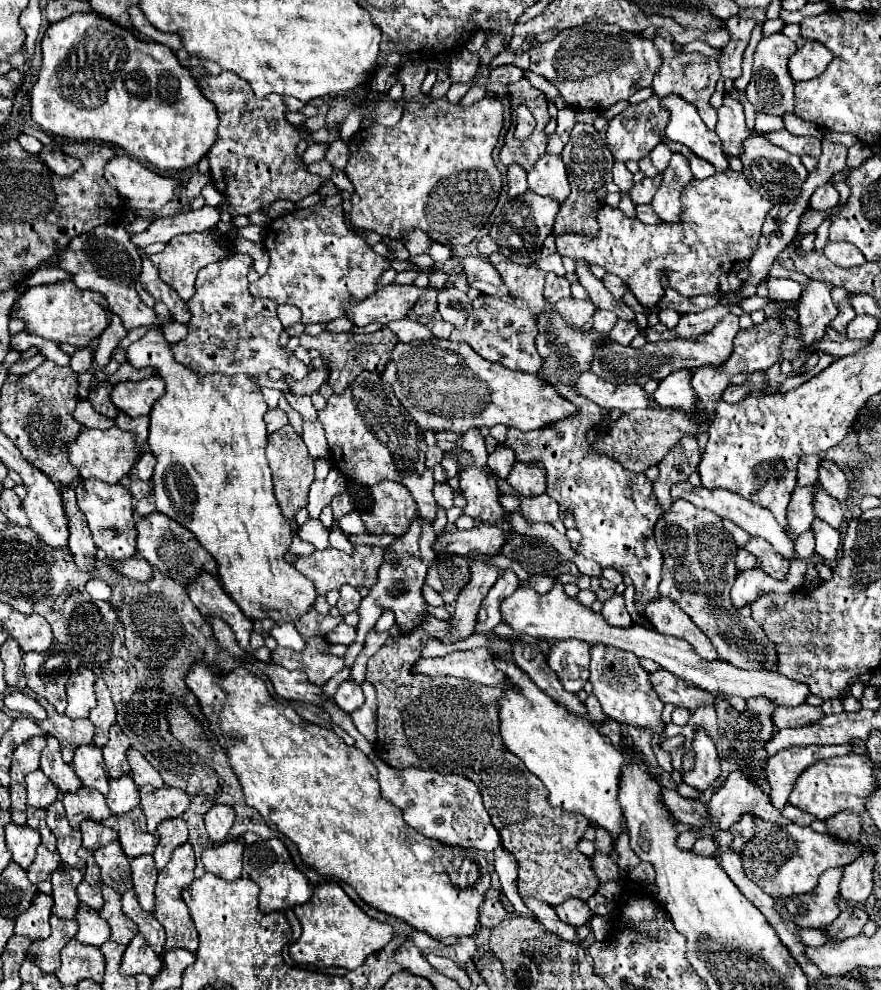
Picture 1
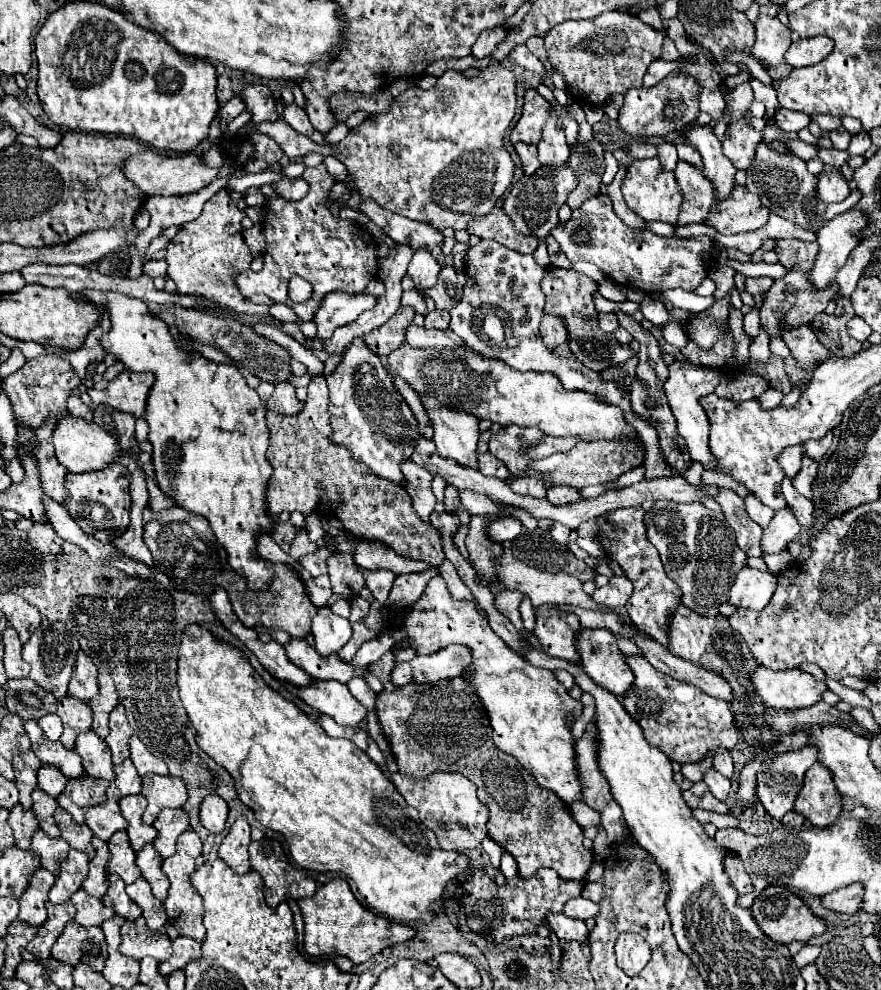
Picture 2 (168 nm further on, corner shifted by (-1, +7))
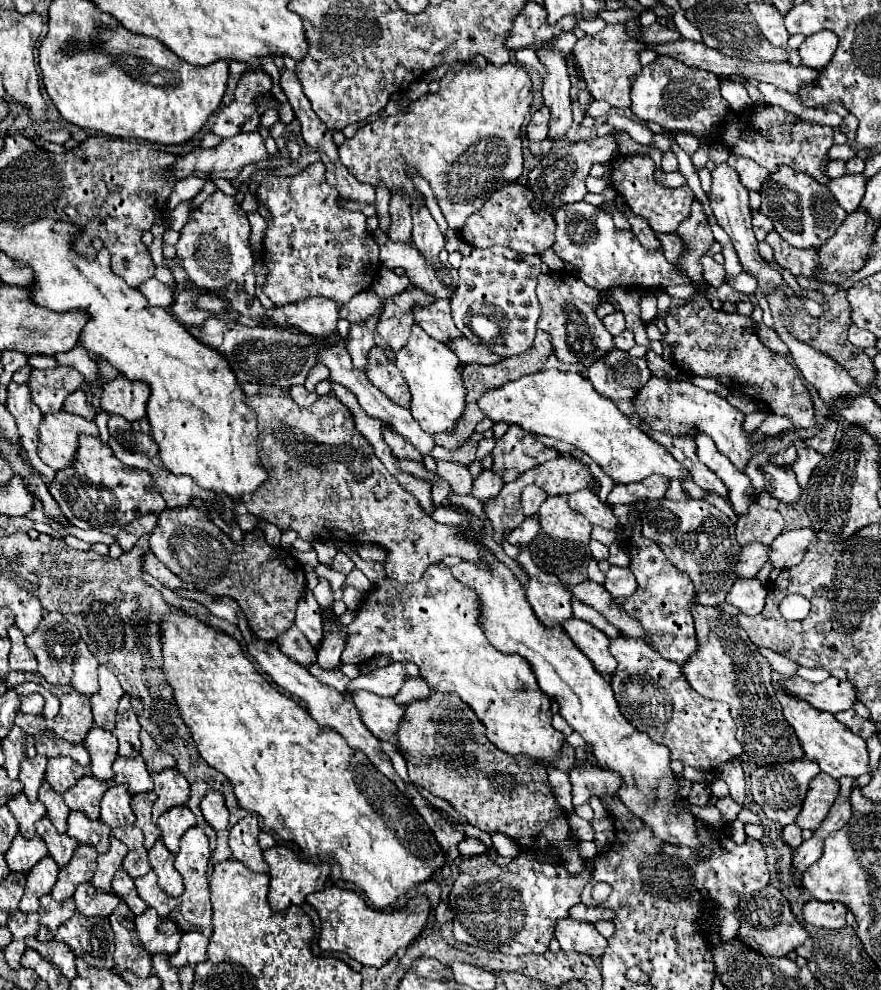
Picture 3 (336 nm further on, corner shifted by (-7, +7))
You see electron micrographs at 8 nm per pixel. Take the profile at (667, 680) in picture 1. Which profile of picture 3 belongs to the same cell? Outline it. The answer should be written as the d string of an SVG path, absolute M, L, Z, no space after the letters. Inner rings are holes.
M619 636L611 640L611 654L617 660L617 672L611 676L611 686L615 692L615 698L619 702L619 708L623 716L641 732L647 732L653 742L665 744L671 750L673 760L681 760L685 766L695 766L701 770L715 770L721 762L739 758L743 752L743 746L735 738L735 722L727 710L725 702L711 702L709 698L703 698L701 694L695 694L691 684L681 672L681 666L675 662L669 662L661 658L653 648L647 646L643 640ZM665 736L671 738L671 742L663 742Z

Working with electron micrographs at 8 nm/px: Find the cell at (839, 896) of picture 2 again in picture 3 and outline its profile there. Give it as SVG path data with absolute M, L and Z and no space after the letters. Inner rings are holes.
M809 900L803 908L805 922L821 928L843 928L849 908L843 902Z

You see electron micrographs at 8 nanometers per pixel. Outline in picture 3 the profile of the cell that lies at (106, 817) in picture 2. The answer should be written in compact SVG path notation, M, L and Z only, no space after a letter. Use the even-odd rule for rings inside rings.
M111 786L103 800L101 800L101 814L99 814L99 822L103 822L105 826L109 826L111 830L117 830L121 826L133 824L135 822L135 814L129 806L131 794L127 790L127 786Z

